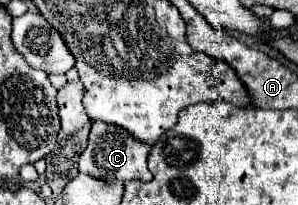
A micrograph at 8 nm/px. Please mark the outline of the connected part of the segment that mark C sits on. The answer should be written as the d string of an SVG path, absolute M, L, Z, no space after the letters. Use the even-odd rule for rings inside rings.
M93 122L87 148L83 150L83 154L79 158L79 172L91 174L93 178L103 178L103 182L123 182L123 184L131 182L131 180L151 182L153 176L147 168L149 150L151 150L151 146L137 142L123 128L109 126L103 122Z

